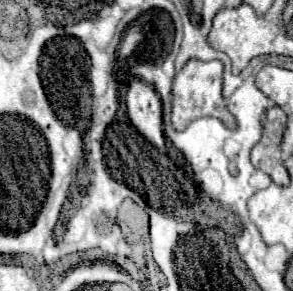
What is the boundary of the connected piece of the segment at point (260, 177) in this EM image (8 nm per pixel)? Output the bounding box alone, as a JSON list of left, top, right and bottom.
[251,167,275,193]

